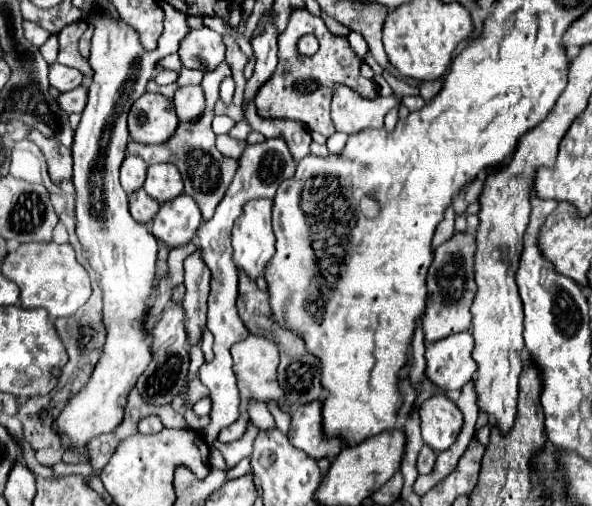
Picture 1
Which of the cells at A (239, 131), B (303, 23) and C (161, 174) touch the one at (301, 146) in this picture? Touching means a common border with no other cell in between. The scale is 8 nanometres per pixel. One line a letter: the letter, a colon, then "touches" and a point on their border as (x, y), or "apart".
A: touches (248, 123)
B: touches (279, 118)
C: apart

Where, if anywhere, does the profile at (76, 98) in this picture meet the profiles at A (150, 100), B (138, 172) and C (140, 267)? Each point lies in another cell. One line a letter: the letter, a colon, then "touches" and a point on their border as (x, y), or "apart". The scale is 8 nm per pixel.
A: apart
B: apart
C: touches (87, 98)

